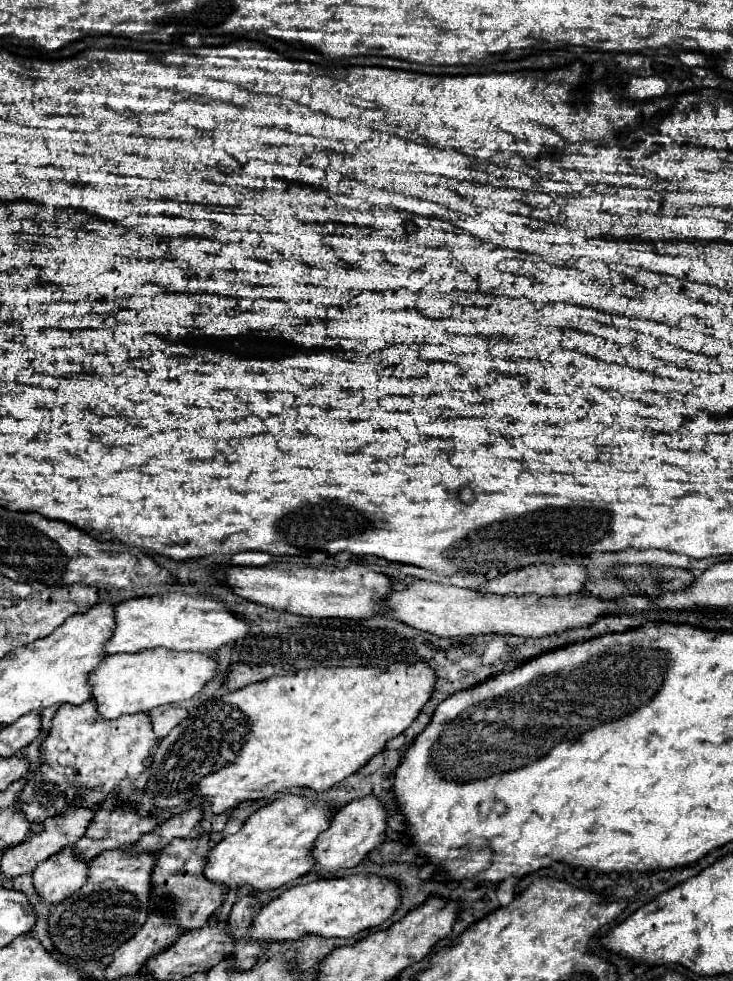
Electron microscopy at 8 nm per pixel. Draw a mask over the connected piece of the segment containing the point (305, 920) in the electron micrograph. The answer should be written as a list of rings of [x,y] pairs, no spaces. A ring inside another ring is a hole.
[[[351,875],[343,879],[317,879],[309,885],[297,885],[269,901],[255,915],[247,939],[259,943],[287,943],[301,935],[321,937],[353,937],[387,921],[399,907],[399,885],[377,875]]]

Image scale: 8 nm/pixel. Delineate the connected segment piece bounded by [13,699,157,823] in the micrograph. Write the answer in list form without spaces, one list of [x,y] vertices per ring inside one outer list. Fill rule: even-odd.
[[[93,699],[83,705],[61,705],[53,717],[49,735],[41,743],[41,767],[29,781],[33,785],[23,787],[13,809],[25,813],[31,823],[43,823],[47,817],[63,813],[69,787],[75,789],[77,805],[87,809],[95,809],[107,797],[127,795],[133,789],[133,781],[145,771],[143,763],[155,745],[151,719],[145,713],[105,721],[97,715]]]

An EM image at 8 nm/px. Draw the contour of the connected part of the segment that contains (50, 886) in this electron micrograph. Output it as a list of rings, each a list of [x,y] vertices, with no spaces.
[[[65,849],[33,869],[33,885],[45,903],[57,905],[85,885],[87,863]]]

